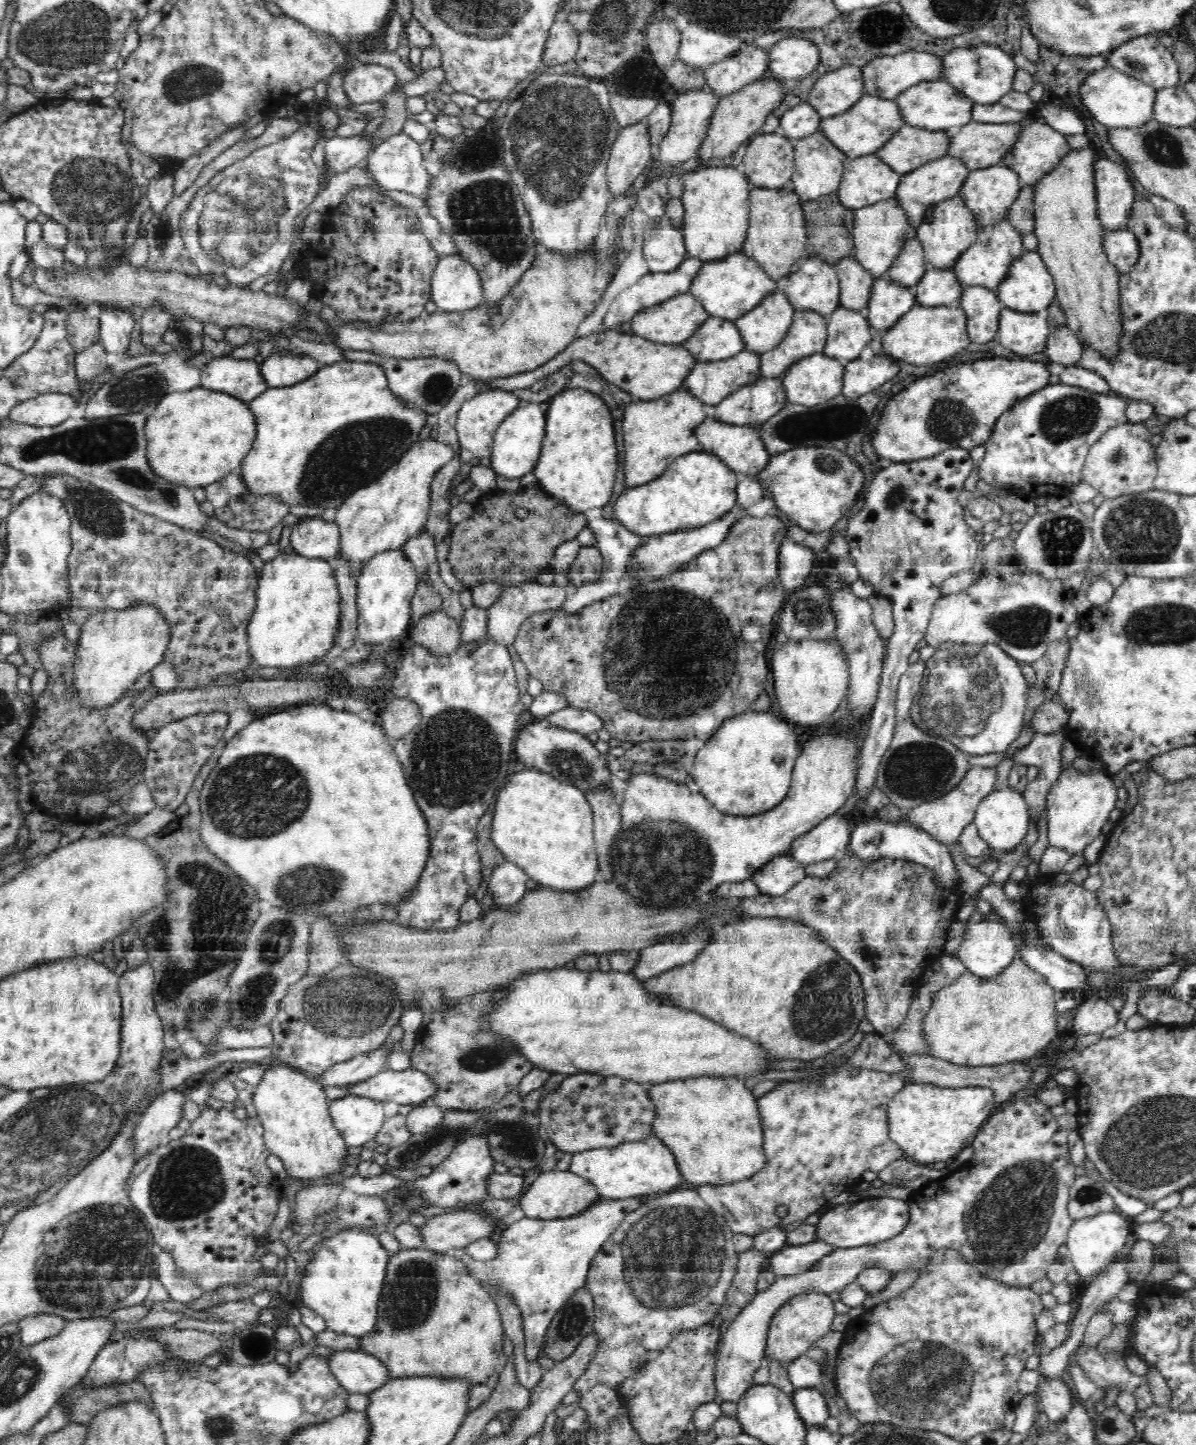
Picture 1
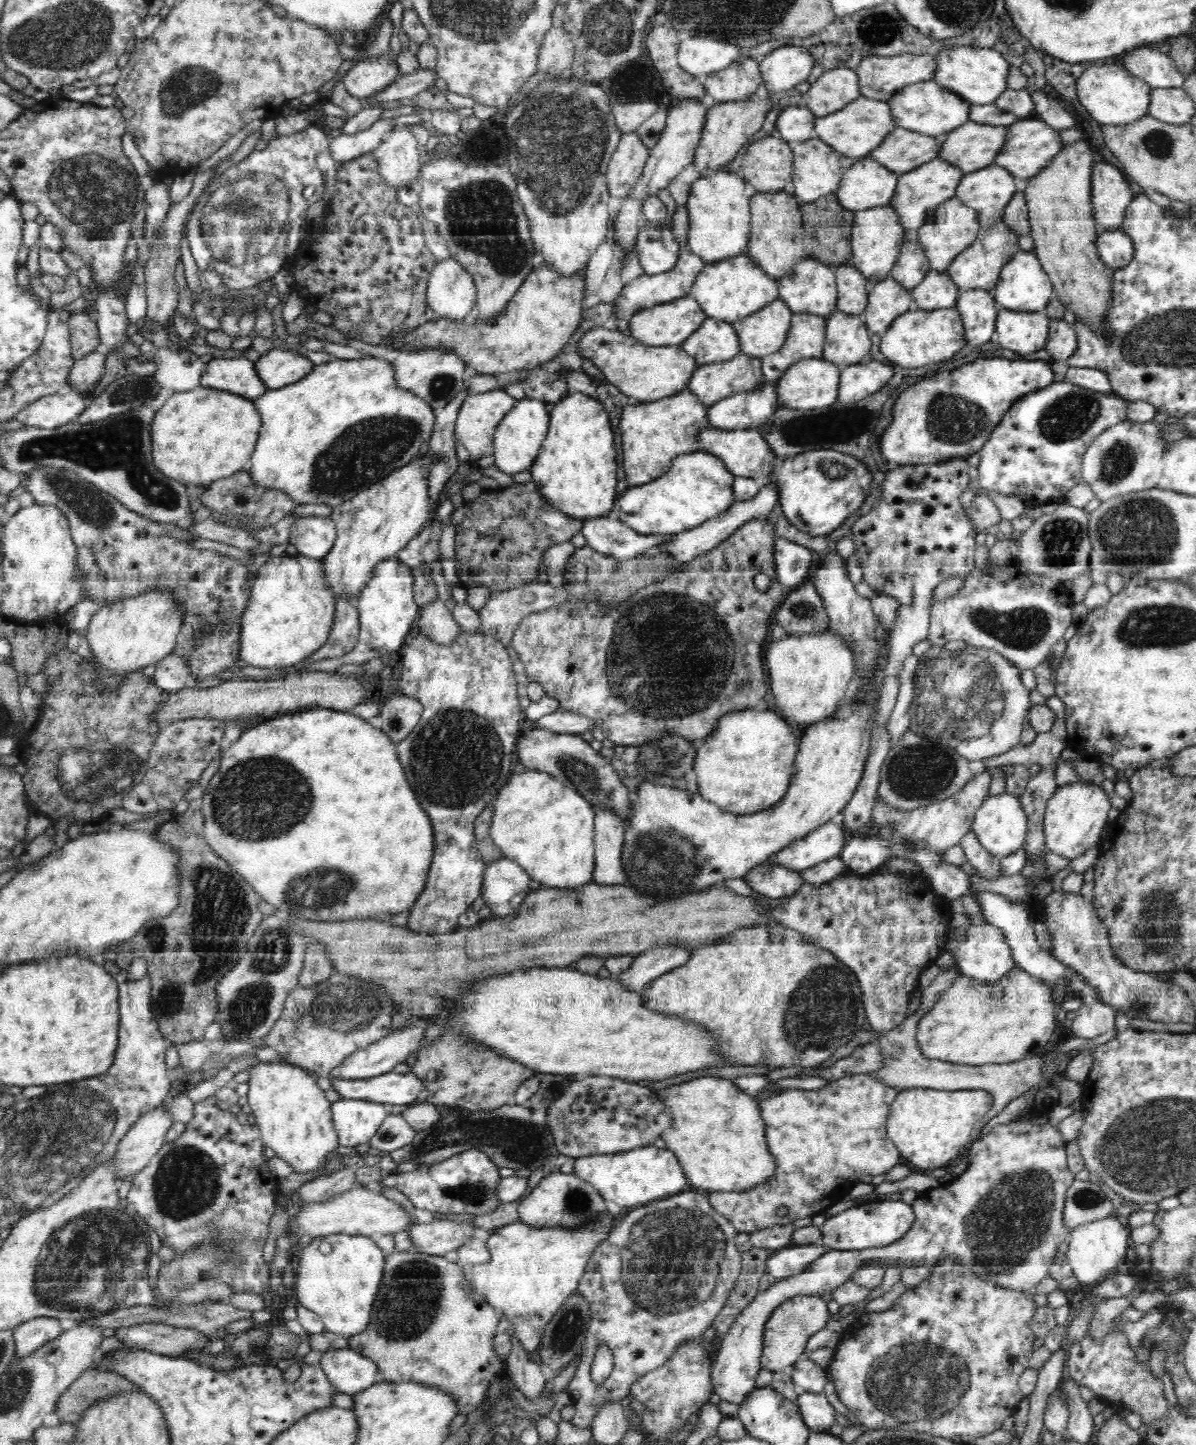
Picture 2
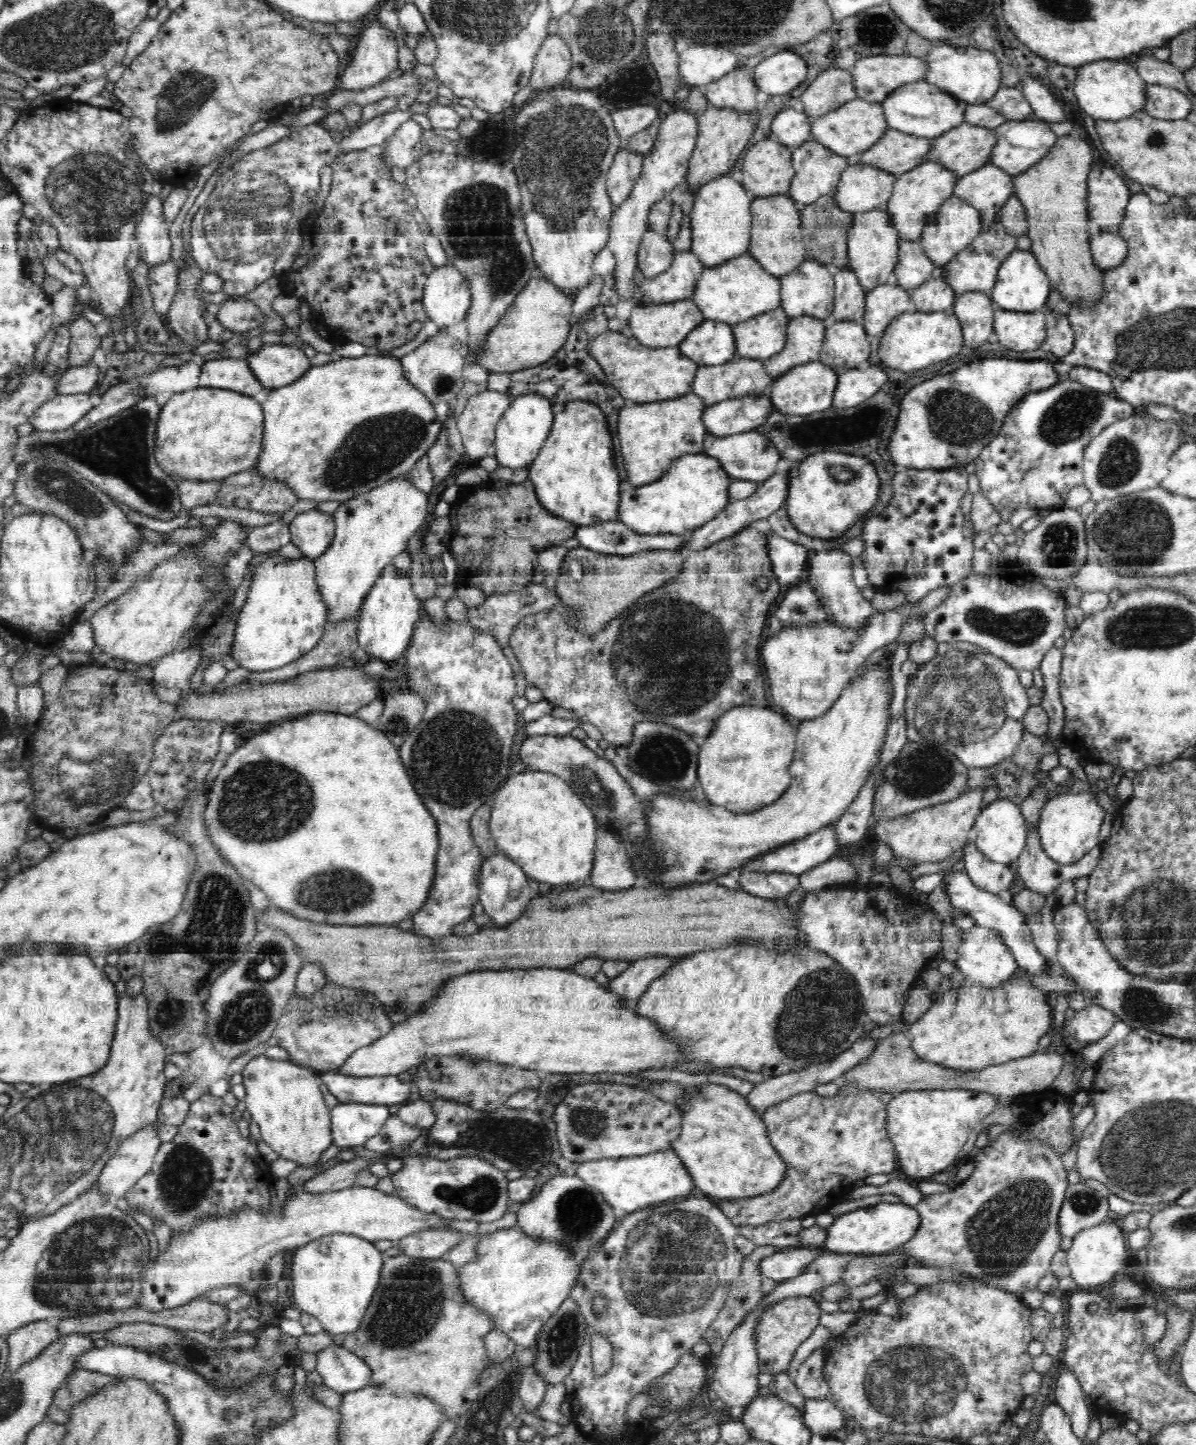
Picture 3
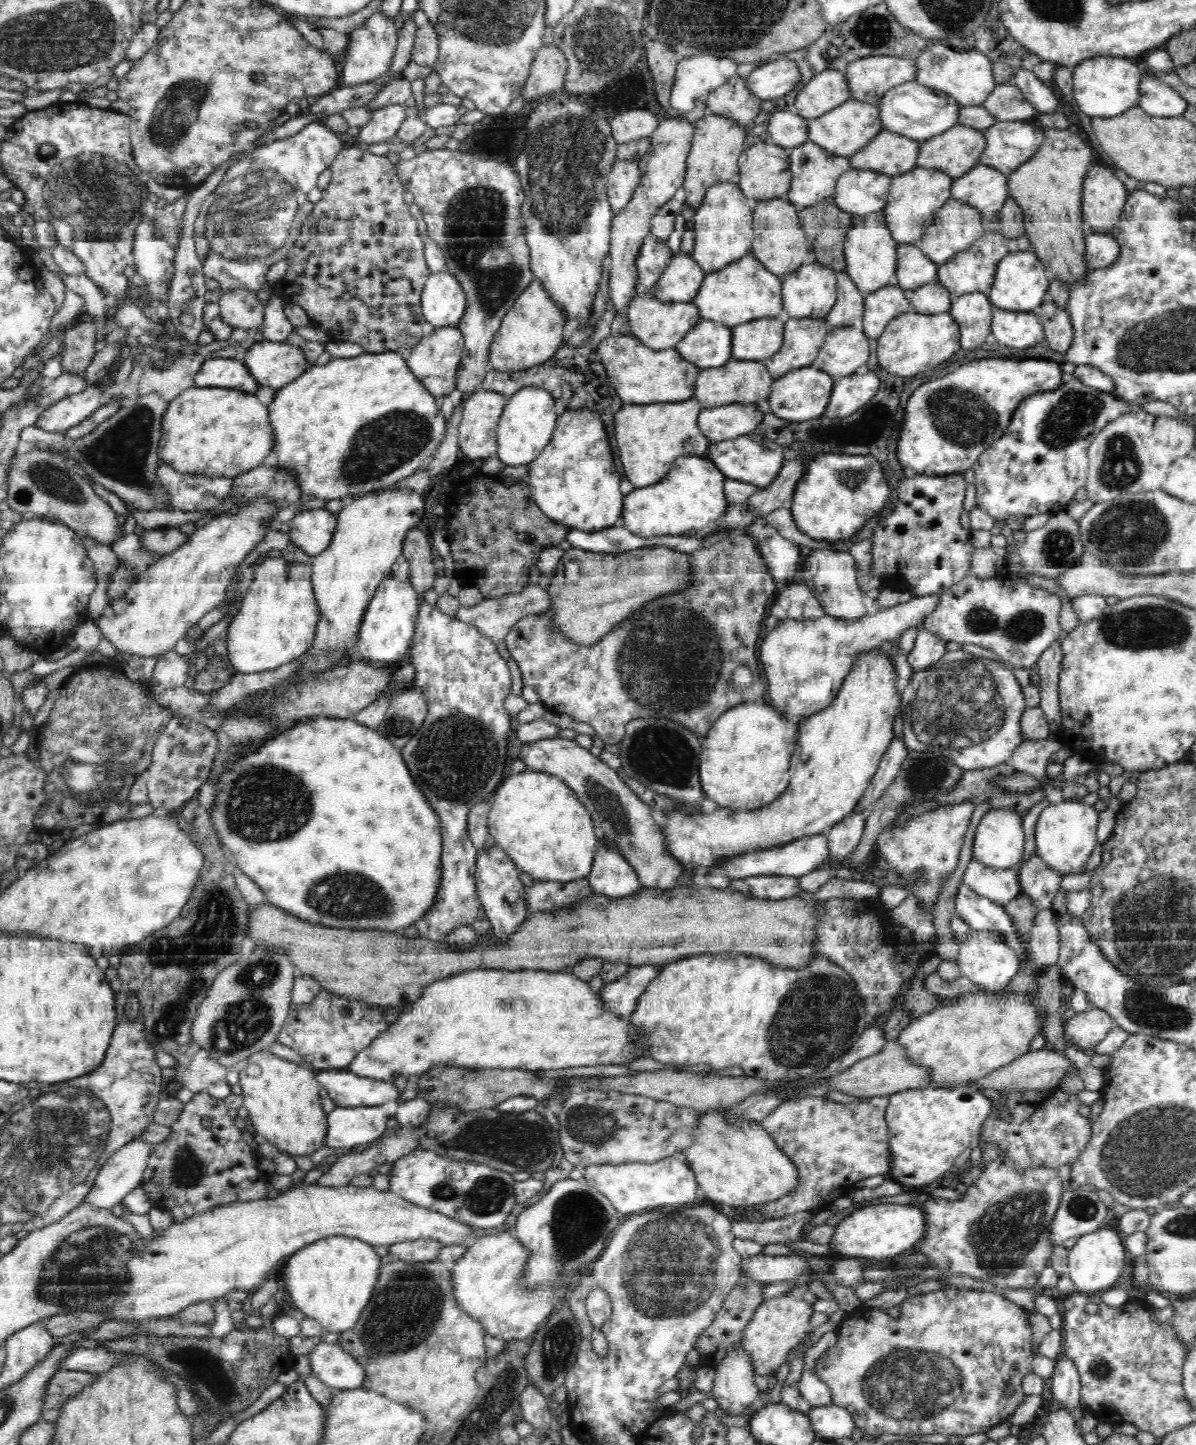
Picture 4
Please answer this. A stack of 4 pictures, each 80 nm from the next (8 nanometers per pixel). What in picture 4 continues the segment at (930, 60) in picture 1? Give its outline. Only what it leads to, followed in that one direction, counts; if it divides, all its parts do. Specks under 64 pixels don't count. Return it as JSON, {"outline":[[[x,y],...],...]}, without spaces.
{"outline":[[[876,55],[852,61],[844,73],[852,99],[876,105],[888,90],[914,80],[916,69],[911,56]]]}

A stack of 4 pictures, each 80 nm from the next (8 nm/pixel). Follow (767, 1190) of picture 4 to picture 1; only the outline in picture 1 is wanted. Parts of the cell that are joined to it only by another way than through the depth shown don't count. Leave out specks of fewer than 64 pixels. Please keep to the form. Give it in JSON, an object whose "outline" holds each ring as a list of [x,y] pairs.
{"outline":[[[689,1078],[654,1085],[649,1100],[655,1108],[652,1132],[675,1156],[684,1182],[732,1183],[764,1166],[763,1129],[757,1098],[733,1078]]]}

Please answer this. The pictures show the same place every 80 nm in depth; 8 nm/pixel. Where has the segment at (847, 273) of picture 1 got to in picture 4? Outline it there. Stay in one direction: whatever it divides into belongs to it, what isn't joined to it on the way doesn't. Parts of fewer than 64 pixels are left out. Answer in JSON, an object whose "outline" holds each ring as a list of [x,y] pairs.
{"outline":[[[846,271],[837,273],[837,300],[824,318],[829,329],[852,327],[861,323],[865,308],[865,297],[860,294],[854,281]]]}

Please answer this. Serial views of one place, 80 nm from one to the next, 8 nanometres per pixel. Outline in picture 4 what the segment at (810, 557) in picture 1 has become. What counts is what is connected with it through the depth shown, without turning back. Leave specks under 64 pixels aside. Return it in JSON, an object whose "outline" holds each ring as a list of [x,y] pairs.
{"outline":[[[753,523],[740,530],[750,535],[756,543],[757,550],[768,564],[769,573],[774,577],[777,587],[782,590],[796,571],[802,570],[800,564],[800,547],[780,536],[780,533],[770,524]]]}

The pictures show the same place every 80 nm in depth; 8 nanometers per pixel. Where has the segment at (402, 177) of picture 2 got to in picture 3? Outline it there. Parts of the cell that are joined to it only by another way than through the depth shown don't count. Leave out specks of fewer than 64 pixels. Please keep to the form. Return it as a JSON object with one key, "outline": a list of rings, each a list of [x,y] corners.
{"outline":[[[410,119],[401,124],[400,128],[387,140],[384,145],[385,153],[382,155],[390,167],[390,172],[394,166],[405,170],[408,165],[414,164],[411,150],[417,148],[423,132],[422,126]]]}

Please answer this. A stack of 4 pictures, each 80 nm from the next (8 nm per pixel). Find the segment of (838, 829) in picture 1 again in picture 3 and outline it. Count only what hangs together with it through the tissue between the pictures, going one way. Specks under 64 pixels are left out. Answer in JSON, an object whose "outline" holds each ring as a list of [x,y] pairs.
{"outline":[[[833,826],[822,827],[821,830],[796,840],[796,842],[788,843],[788,846],[774,849],[771,853],[763,854],[760,858],[750,862],[746,868],[740,869],[743,873],[745,870],[752,871],[787,871],[788,874],[804,874],[807,870],[830,860],[836,850],[839,849],[839,836],[837,836],[836,828]]]}

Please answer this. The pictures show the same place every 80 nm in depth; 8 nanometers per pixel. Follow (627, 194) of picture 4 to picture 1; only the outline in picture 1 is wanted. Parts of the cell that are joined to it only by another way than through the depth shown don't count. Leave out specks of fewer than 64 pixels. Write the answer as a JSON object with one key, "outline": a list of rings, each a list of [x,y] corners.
{"outline":[[[647,119],[620,129],[607,164],[607,186],[613,195],[624,194],[651,164],[650,127]]]}

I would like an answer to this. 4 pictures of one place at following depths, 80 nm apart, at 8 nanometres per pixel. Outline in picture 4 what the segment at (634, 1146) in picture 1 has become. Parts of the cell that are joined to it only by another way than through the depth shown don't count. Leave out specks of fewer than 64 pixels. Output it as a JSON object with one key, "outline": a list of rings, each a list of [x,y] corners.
{"outline":[[[678,1152],[656,1162],[597,1163],[586,1166],[583,1180],[601,1192],[620,1216],[652,1210],[656,1206],[686,1206],[698,1200],[701,1193],[685,1154]]]}

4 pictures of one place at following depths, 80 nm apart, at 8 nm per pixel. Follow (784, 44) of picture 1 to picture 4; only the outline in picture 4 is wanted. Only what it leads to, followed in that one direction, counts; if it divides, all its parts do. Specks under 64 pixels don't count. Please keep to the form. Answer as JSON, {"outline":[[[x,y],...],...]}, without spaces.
{"outline":[[[791,59],[766,61],[756,67],[749,75],[747,82],[751,93],[760,100],[775,100],[784,96],[798,85],[799,67]]]}

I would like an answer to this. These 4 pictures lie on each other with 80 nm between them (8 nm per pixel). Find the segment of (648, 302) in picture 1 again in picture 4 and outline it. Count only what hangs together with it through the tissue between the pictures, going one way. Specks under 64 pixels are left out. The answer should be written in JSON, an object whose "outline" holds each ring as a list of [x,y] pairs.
{"outline":[[[678,252],[650,292],[662,302],[693,302],[706,274],[694,257]]]}

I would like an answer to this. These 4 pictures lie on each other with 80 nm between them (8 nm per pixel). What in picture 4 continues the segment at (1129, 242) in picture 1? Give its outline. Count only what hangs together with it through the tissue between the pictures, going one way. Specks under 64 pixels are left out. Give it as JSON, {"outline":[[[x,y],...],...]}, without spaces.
{"outline":[[[1108,232],[1086,233],[1085,258],[1087,268],[1091,271],[1110,266],[1119,257],[1119,254],[1119,242]]]}

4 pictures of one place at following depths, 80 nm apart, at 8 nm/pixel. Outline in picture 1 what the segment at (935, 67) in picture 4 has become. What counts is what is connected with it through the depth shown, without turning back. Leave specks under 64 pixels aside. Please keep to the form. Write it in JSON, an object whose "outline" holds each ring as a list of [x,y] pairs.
{"outline":[[[980,45],[974,48],[958,48],[942,56],[943,72],[941,78],[952,84],[952,87],[963,92],[978,104],[996,103],[1004,94],[1012,92],[1014,78],[1018,70],[1015,59],[998,46]]]}

